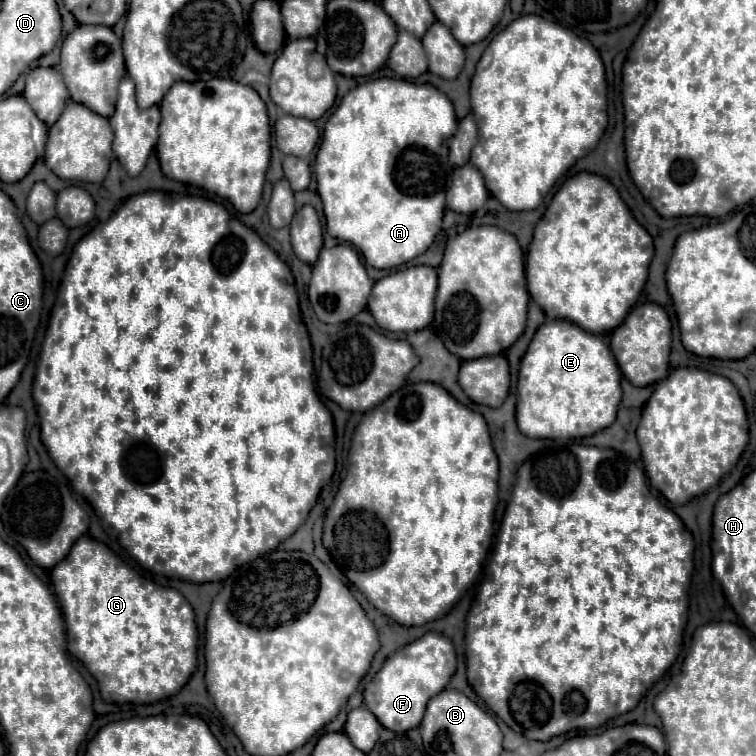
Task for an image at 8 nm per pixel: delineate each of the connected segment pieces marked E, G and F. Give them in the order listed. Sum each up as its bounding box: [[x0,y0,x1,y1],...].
[[517,319,621,437],[51,535,197,703],[365,633,455,733]]

